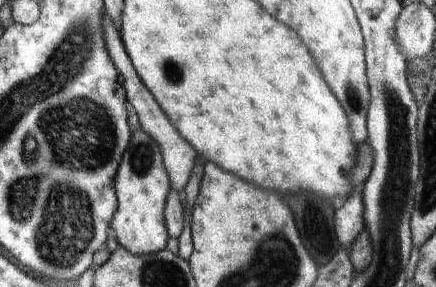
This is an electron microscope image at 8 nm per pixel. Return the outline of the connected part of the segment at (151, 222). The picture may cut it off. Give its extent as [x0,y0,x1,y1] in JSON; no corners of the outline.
[111,128,173,255]

